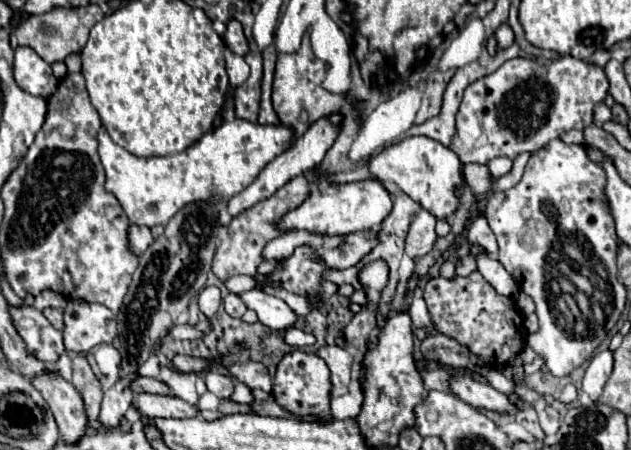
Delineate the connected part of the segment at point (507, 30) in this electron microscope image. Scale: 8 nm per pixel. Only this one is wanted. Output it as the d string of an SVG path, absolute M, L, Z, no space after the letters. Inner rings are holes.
M502 24L500 28L498 28L498 32L496 32L496 40L498 40L498 48L508 48L512 42L514 42L514 32L512 32L512 28L508 26L508 24Z

